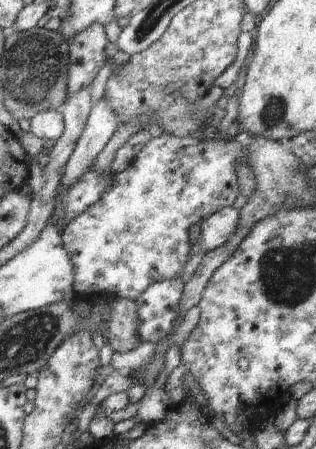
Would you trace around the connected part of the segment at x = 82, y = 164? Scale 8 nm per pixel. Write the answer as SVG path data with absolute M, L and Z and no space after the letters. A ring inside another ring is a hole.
M102 97L90 111L84 132L80 135L72 156L66 162L59 188L70 188L80 180L80 176L86 170L93 167L96 157L118 130L119 125L120 120L116 112L112 112L112 107L108 108L108 100Z

